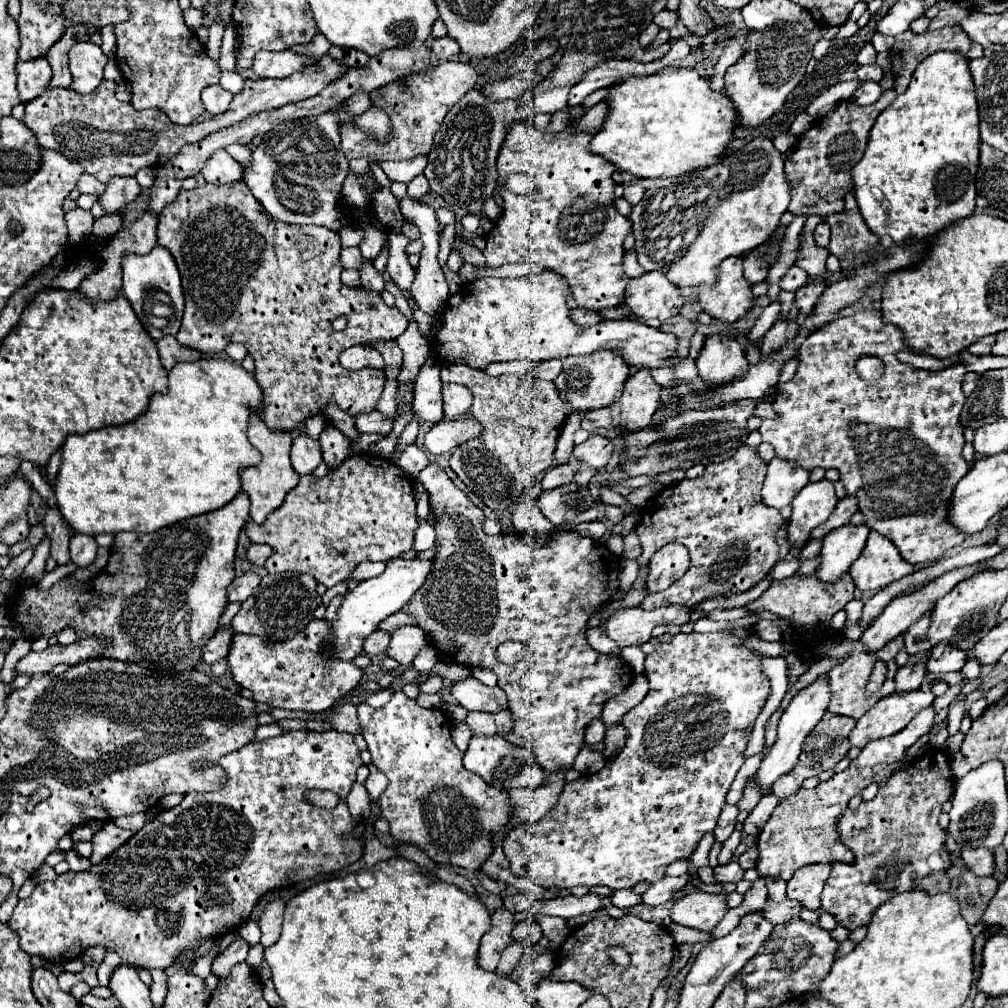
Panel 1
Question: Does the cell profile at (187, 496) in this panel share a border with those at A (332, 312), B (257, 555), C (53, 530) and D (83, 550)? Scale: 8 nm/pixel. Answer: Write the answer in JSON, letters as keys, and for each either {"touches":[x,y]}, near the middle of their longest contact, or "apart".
{"A":{"touches":[261,391]},"B":"apart","C":{"touches":[63,516]},"D":{"touches":[85,533]}}

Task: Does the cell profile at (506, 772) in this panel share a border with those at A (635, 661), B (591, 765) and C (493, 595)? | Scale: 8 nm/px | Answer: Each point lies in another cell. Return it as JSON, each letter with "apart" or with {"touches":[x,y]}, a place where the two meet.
{"A":"apart","B":"apart","C":{"touches":[537,761]}}

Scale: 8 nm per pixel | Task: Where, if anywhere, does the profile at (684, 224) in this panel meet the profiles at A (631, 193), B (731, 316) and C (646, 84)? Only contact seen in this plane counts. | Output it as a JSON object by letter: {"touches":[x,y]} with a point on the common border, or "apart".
{"A":{"touches":[642,195]},"B":{"touches":[717,271]},"C":{"touches":[688,173]}}

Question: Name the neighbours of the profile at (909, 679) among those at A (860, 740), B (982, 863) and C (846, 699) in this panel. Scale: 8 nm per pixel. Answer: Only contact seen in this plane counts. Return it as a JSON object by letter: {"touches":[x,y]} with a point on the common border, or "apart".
{"A":{"touches":[907,691]},"B":"apart","C":{"touches":[894,677]}}

